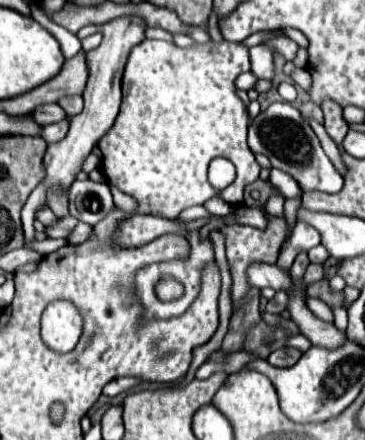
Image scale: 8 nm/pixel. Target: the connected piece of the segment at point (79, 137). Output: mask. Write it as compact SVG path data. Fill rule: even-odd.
M137 16L115 18L113 22L105 22L103 26L99 26L99 30L103 34L103 42L99 44L99 48L87 52L87 56L85 56L87 70L89 70L87 86L83 92L85 108L81 114L71 118L71 128L61 142L47 144L47 152L45 152L47 176L43 180L47 184L47 190L51 190L53 184L59 184L65 188L71 186L75 180L75 174L81 168L83 158L93 150L93 146L99 142L99 138L113 126L115 116L119 112L119 104L121 104L121 76L123 76L125 60L127 60L129 50L145 40L145 28L147 28L145 20L137 18Z

